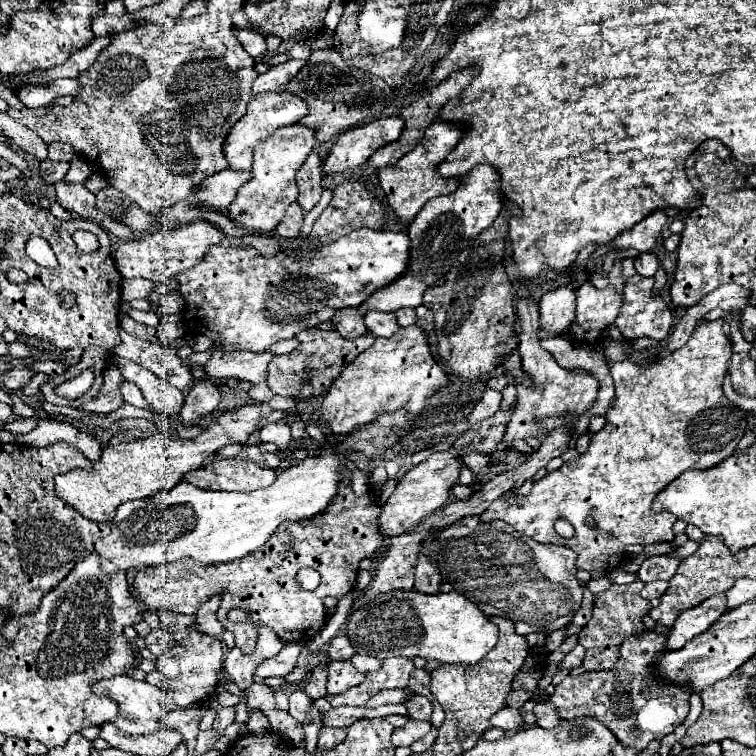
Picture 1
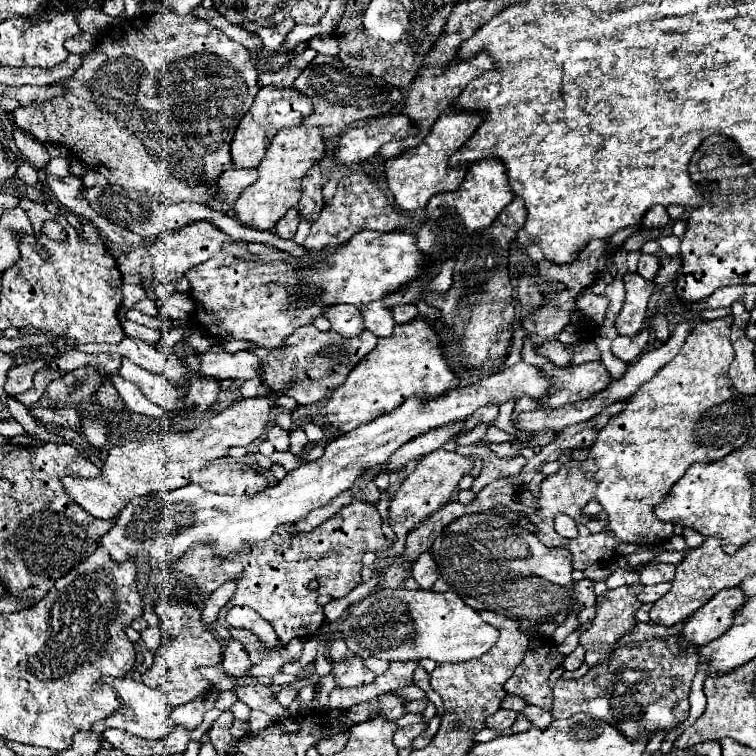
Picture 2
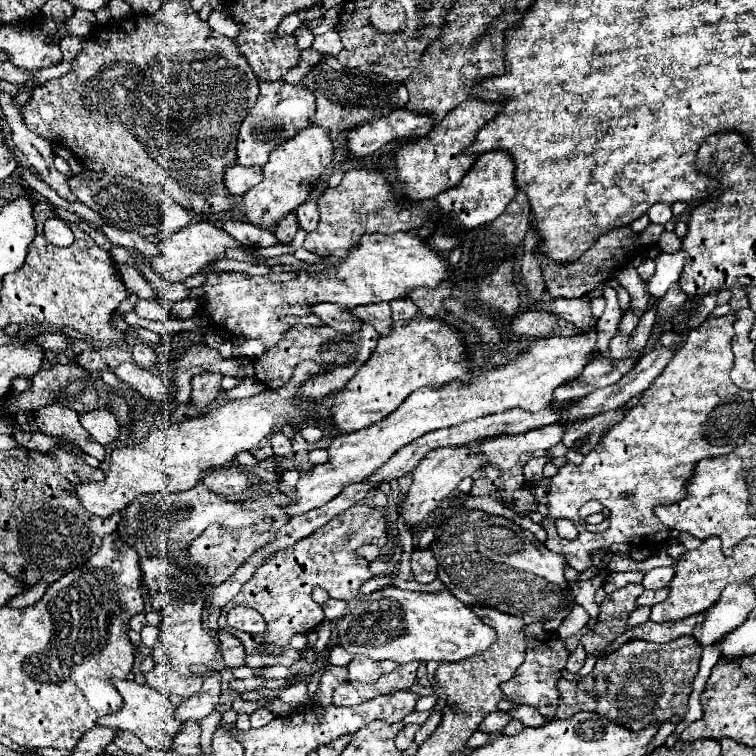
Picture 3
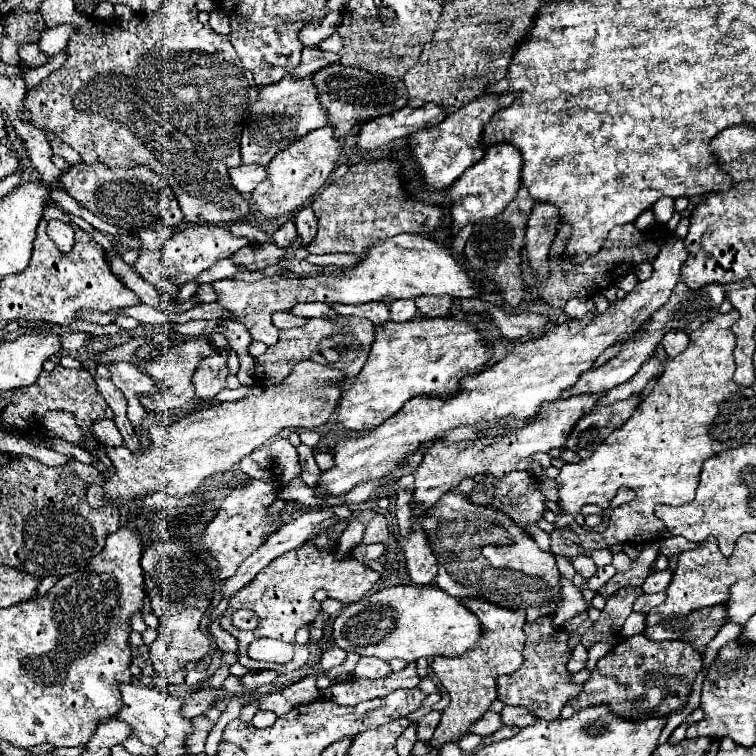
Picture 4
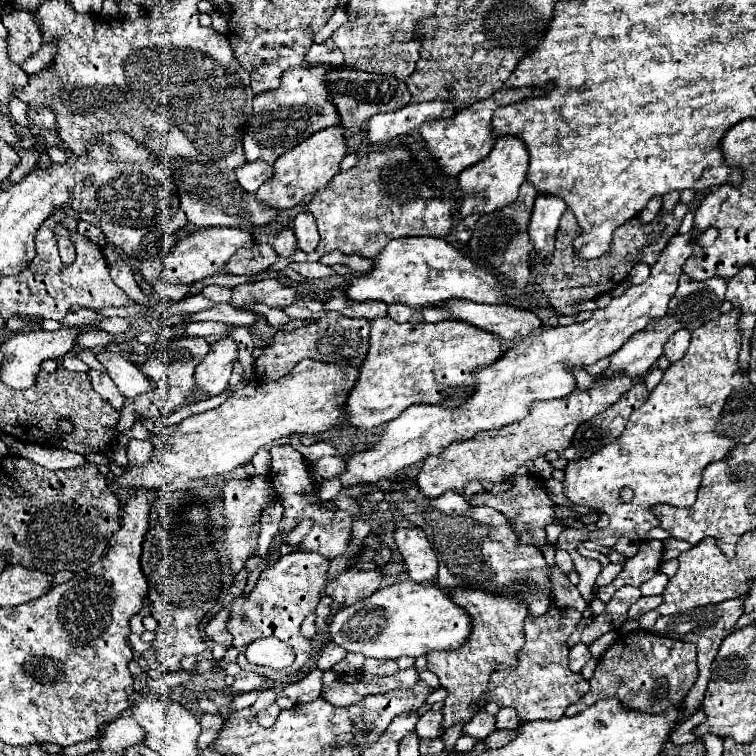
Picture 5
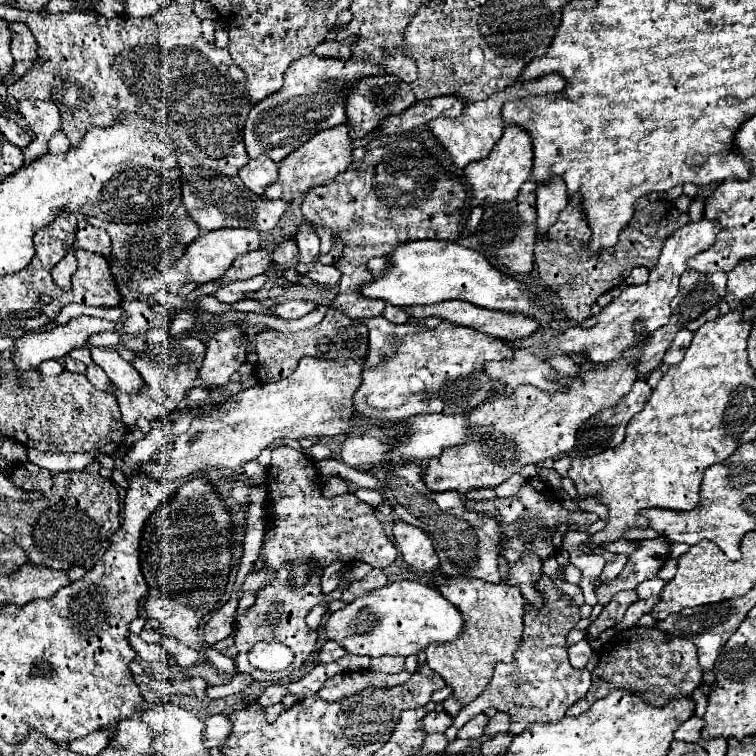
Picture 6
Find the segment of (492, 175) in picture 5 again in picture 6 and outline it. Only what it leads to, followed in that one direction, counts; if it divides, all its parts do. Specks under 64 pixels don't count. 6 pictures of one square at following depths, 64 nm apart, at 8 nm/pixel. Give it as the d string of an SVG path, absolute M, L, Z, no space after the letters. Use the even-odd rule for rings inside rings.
M508 126L486 158L464 168L464 176L472 186L472 206L510 202L512 196L518 196L520 186L532 176L532 140L528 140L528 132L516 126Z

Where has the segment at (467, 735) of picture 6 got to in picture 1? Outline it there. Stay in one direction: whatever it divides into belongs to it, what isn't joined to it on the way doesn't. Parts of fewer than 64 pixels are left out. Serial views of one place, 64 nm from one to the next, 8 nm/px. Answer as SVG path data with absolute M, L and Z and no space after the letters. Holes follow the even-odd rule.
M502 708L500 712L496 712L490 720L490 724L494 728L502 728L504 732L514 732L514 730L520 730L522 728L522 716L516 708Z

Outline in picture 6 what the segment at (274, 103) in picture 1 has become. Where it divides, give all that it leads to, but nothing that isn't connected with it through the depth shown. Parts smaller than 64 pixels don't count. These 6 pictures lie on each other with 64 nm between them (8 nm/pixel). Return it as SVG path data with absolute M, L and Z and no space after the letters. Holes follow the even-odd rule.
M314 54L294 60L284 74L284 88L264 98L250 110L244 128L244 144L248 156L258 158L266 154L274 162L280 162L290 152L306 144L314 134L346 124L344 96L348 96L348 88L352 88L352 84L364 76L382 74L386 74L382 66L368 64L366 60L332 60Z

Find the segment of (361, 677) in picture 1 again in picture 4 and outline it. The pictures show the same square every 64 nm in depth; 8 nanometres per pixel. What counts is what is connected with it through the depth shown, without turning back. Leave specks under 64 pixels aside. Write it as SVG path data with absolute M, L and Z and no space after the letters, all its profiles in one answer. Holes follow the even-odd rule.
M362 656L354 674L356 676L362 676L362 678L382 678L382 676L388 676L392 672L392 666L380 658L368 658L368 656Z

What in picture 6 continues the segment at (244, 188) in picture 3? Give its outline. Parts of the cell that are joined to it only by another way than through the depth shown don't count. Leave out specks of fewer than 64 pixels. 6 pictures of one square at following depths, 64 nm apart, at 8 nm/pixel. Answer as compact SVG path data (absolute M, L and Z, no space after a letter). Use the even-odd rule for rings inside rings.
M260 156L240 168L238 176L254 194L264 196L264 190L278 180L278 164L272 162L268 156Z

